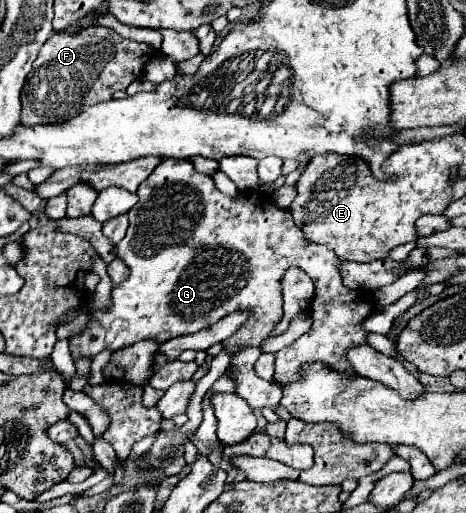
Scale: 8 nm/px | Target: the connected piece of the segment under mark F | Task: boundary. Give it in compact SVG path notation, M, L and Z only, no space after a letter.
M88 27L78 35L52 33L42 45L34 67L22 89L22 125L48 125L64 123L94 103L112 99L112 93L126 89L142 75L142 67L156 51L144 43L122 39L108 27Z

